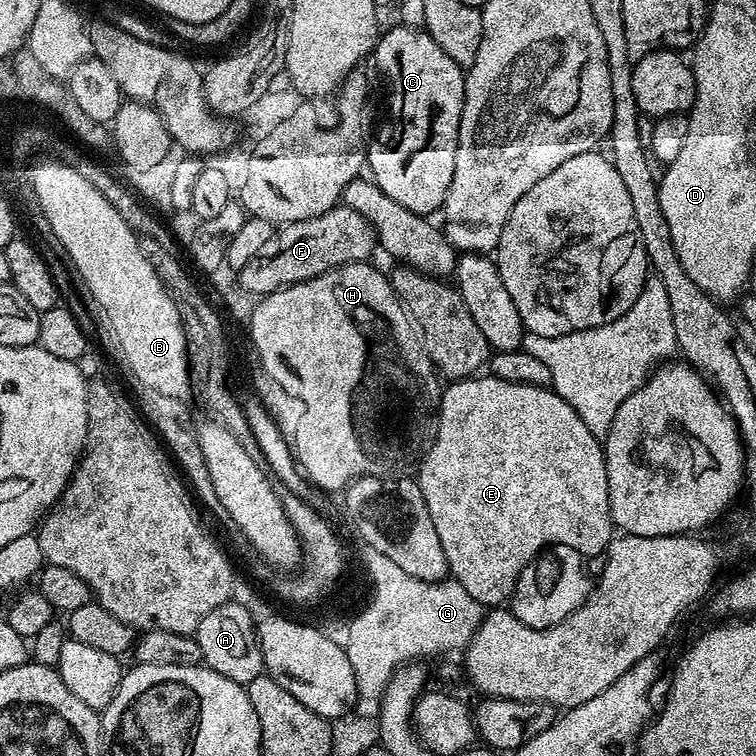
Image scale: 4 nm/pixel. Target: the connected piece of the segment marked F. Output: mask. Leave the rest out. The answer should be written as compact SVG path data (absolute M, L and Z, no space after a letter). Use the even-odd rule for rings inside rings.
M337 206L318 218L306 218L302 222L277 227L272 233L270 242L254 258L250 258L250 262L246 262L244 268L239 269L238 283L245 293L263 298L280 288L289 288L291 284L306 282L318 274L326 274L343 264L367 261L371 257L368 255L374 250L377 251L377 248L376 231L372 228L370 221L362 218L362 214L354 210Z

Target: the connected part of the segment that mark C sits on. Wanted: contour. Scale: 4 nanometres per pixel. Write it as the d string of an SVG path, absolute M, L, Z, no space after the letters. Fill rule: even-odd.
M395 27L390 29L389 32L387 29L377 39L374 49L376 68L384 75L384 80L388 83L388 109L385 110L384 117L381 118L380 125L376 128L376 133L373 136L371 133L370 139L367 141L366 168L370 173L371 179L375 180L377 186L382 190L382 194L390 194L390 198L394 198L394 202L399 202L402 206L406 206L406 210L414 210L414 214L431 217L433 215L432 212L439 213L443 209L444 199L450 190L450 182L454 182L454 158L458 154L458 130L460 129L460 115L464 105L464 78L466 72L465 69L456 65L454 58L449 58L442 51L442 46L438 46L438 42L434 42L434 38L430 38L428 32L419 28Z

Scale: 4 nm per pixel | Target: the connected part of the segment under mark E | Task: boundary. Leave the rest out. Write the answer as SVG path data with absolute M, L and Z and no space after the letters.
M477 374L468 377L467 380L451 381L443 389L440 398L440 419L437 422L436 437L432 439L432 445L418 464L418 483L422 490L422 498L426 500L430 518L434 520L434 527L438 530L438 539L445 551L451 579L461 583L463 589L483 606L500 606L511 601L522 570L543 549L553 544L561 544L578 550L585 558L596 556L599 552L601 555L607 549L608 543L614 539L605 455L601 441L596 440L594 434L590 434L590 430L586 430L586 422L582 422L582 418L578 418L578 414L574 414L571 406L552 391L551 387L539 388L529 384L502 382L502 378L491 374Z

